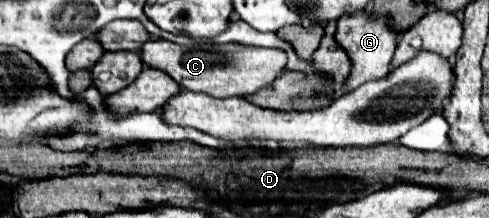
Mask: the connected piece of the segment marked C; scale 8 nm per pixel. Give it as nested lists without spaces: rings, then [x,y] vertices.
[[[151,40],[141,48],[141,60],[149,68],[169,74],[181,88],[191,92],[205,92],[213,98],[247,96],[259,88],[271,84],[285,68],[285,52],[269,48],[253,48],[239,44],[213,44],[209,40],[197,40],[189,46],[179,46],[167,40]]]

